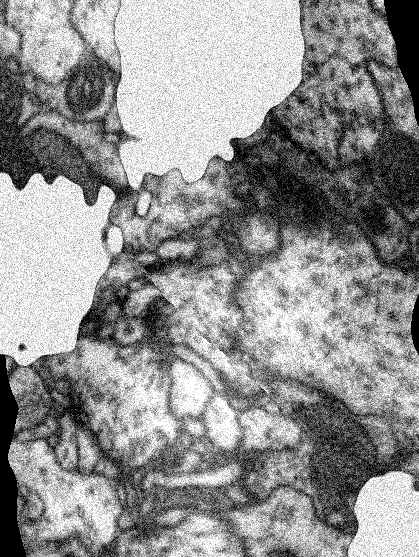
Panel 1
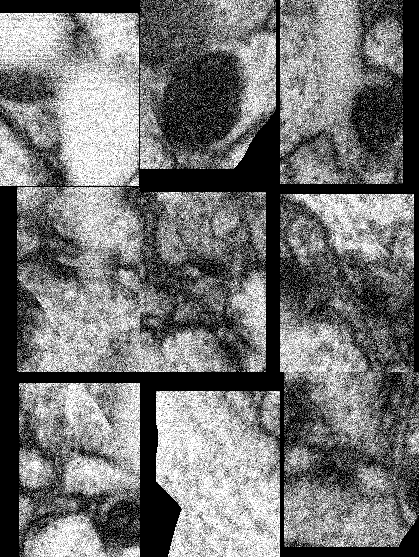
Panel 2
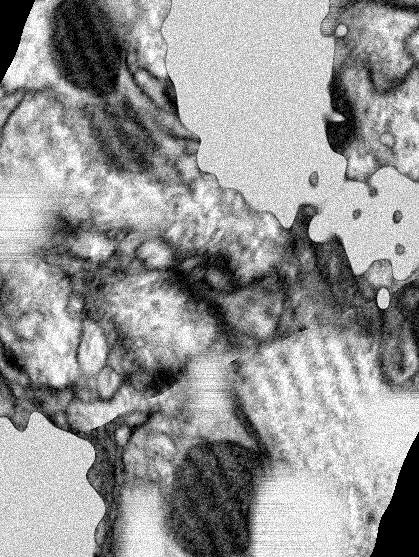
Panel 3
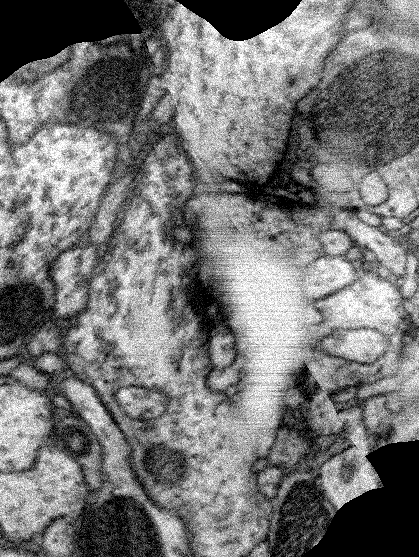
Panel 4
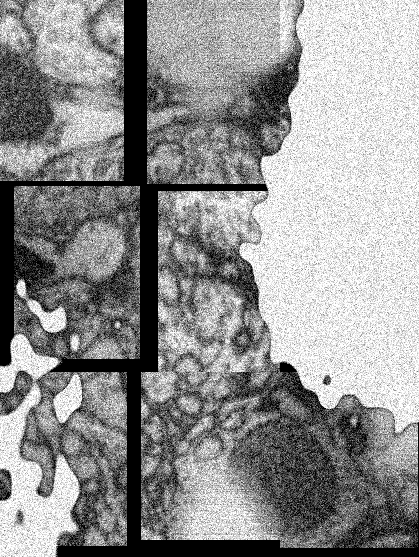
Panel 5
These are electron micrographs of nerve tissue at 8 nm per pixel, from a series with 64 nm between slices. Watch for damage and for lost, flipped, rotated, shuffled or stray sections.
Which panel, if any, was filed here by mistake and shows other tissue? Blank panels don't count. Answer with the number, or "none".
none

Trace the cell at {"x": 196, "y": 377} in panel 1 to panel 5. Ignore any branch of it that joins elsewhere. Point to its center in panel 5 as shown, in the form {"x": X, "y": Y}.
{"x": 158, "y": 382}

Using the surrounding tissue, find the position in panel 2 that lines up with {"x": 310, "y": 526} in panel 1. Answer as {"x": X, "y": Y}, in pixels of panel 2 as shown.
{"x": 101, "y": 38}

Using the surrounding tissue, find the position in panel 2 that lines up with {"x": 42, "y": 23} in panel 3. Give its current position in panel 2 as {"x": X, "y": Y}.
{"x": 253, "y": 98}

